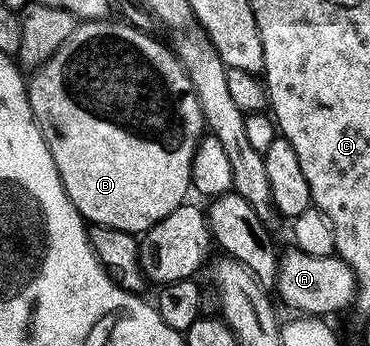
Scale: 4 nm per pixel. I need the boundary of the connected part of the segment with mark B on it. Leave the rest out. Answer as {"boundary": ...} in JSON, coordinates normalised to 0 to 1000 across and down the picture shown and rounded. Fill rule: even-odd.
{"boundary":[[[227,61],[203,69],[200,87],[173,124],[143,159],[100,191],[92,211],[78,214],[70,251],[70,295],[81,303],[81,318],[92,335],[92,353],[103,361],[108,390],[141,448],[141,471],[151,471],[151,494],[162,506],[162,529],[184,564],[184,575],[211,604],[211,618],[222,636],[243,650],[278,650],[281,656],[314,656],[324,668],[346,668],[365,679],[381,679],[395,665],[432,645],[476,598],[486,598],[505,578],[503,555],[516,555],[514,532],[514,474],[524,457],[524,439],[535,410],[551,393],[557,358],[551,332],[541,321],[541,298],[530,286],[530,263],[508,228],[492,185],[473,171],[470,150],[446,127],[438,130],[416,107],[403,107],[395,95],[381,95],[362,72],[338,72],[330,61]]]}

